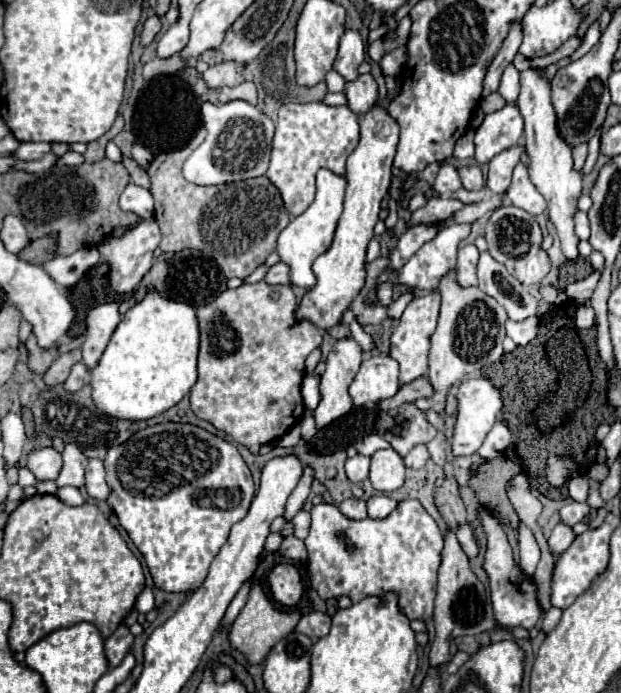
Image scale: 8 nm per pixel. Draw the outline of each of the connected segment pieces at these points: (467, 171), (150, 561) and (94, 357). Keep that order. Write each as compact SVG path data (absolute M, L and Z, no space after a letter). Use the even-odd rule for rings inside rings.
M462 166L462 168L458 168L458 174L460 174L462 186L466 190L480 190L480 188L486 186L484 176L482 176L478 166Z
M164 422L132 434L124 444L106 452L106 482L110 486L108 506L116 512L120 526L144 556L154 584L164 592L192 592L202 586L208 568L226 542L232 524L248 514L254 498L254 480L234 444L192 424Z
M104 302L94 306L88 316L86 316L86 342L80 346L82 348L82 362L88 368L94 368L98 364L112 332L116 330L120 322L120 312L118 312L118 302Z

